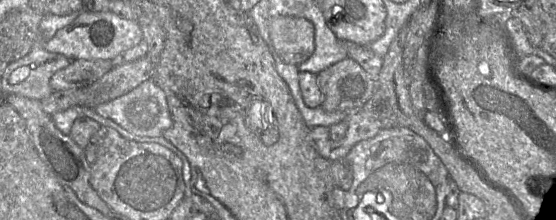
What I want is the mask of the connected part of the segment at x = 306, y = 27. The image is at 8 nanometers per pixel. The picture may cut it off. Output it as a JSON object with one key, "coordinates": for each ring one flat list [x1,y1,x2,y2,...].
{"coordinates":[[277,16,270,20,270,37,274,48,287,64,299,66,315,50,315,28,306,18]]}

